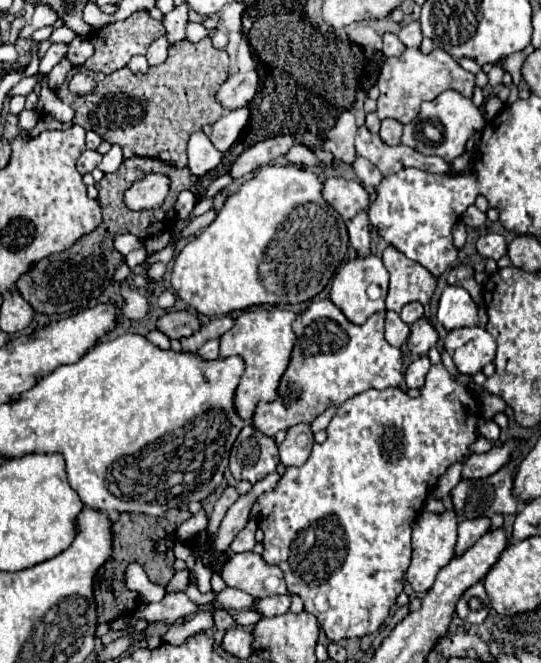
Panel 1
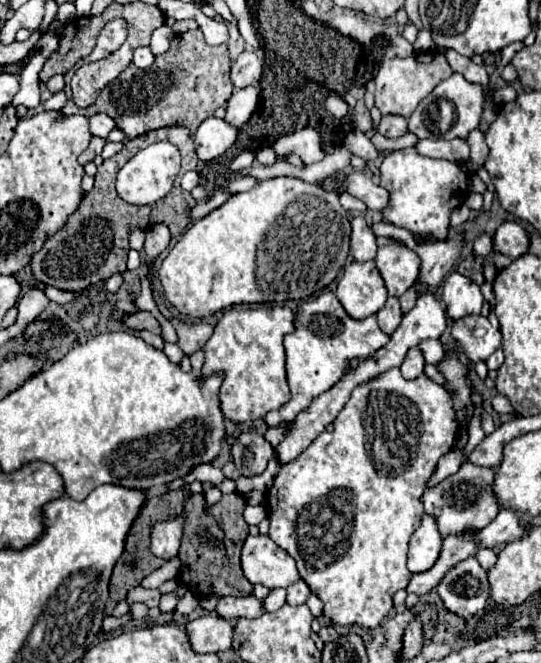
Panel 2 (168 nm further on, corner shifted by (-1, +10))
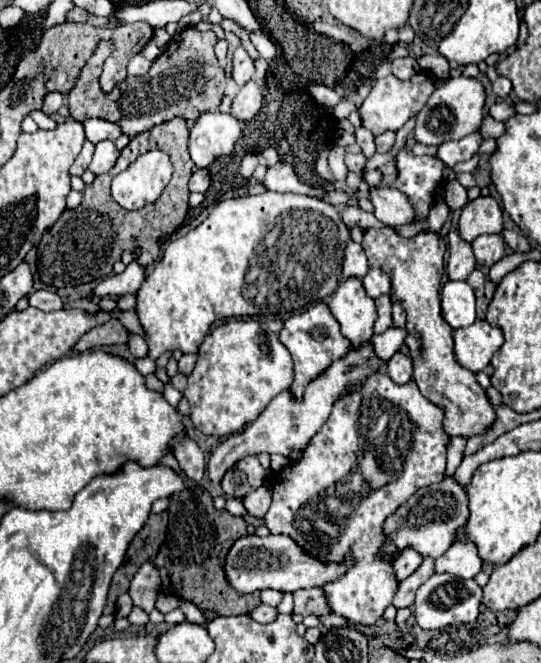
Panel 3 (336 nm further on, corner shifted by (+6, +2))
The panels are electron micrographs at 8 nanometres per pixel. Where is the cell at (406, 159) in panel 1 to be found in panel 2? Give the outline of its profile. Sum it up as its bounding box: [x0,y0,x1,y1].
[417,138,469,164]

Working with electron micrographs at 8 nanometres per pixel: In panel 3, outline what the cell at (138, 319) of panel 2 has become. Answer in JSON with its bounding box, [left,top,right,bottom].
[74,318,130,352]

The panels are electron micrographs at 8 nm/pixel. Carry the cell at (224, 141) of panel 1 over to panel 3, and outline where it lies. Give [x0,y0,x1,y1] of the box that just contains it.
[230,82,262,122]

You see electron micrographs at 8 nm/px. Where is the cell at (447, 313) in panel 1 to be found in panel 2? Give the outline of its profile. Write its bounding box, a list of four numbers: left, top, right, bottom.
[443,272,483,320]

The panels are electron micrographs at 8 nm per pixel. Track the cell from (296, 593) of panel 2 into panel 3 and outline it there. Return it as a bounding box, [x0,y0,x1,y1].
[294,588,330,616]

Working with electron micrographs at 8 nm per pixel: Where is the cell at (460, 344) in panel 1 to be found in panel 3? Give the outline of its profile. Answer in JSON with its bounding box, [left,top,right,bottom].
[454,320,502,372]

